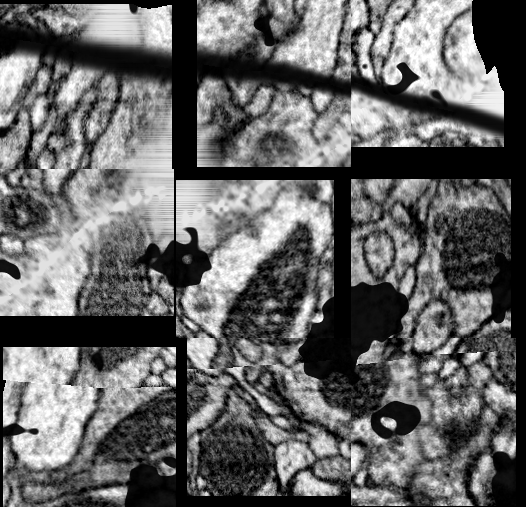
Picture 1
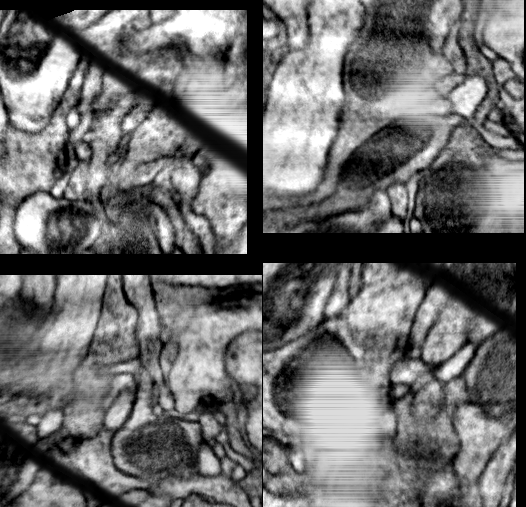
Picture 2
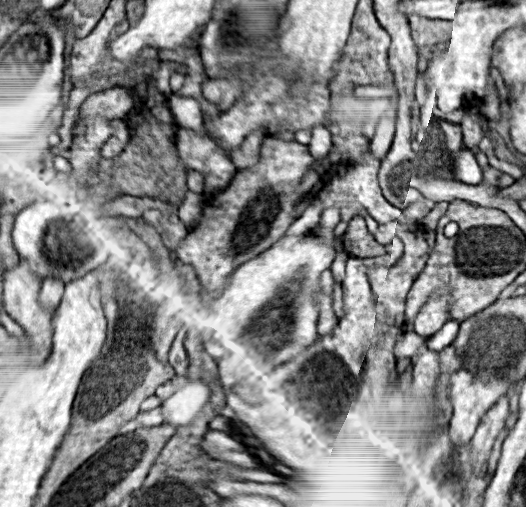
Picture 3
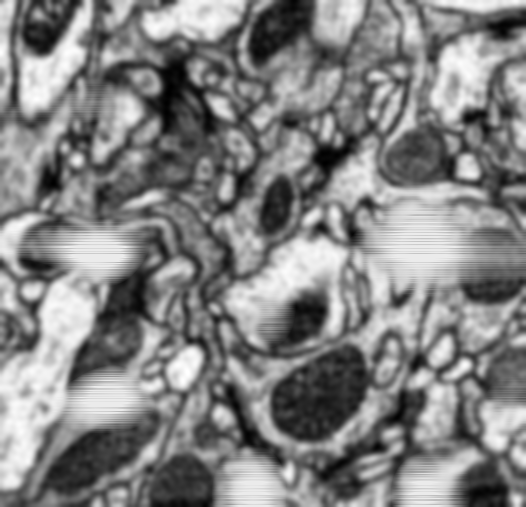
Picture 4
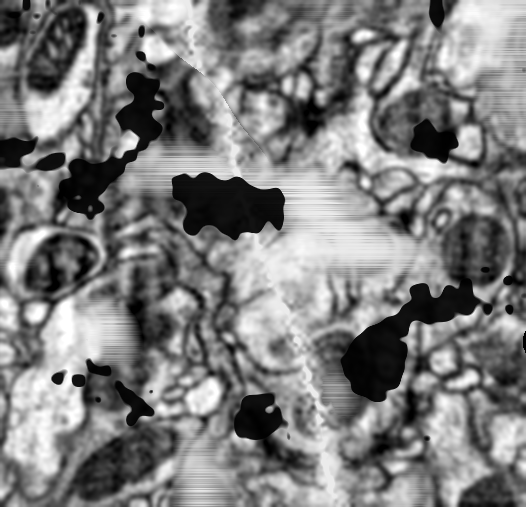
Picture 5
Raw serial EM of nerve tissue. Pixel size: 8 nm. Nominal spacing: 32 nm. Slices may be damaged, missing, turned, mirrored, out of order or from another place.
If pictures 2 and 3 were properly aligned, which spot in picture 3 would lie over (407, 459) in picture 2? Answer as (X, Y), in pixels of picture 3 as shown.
(413, 439)

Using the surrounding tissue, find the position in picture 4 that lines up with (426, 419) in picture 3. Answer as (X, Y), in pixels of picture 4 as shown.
(443, 440)

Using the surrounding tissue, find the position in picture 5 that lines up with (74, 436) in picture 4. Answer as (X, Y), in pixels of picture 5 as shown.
(97, 444)

